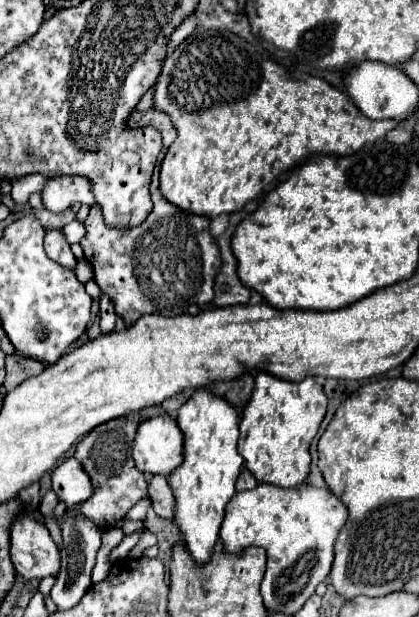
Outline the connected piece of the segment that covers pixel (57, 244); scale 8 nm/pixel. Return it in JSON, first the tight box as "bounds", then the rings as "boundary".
{"bounds":[45,230,77,268],"boundary":[[[45,230],[45,252],[51,260],[59,262],[65,268],[75,268],[77,264],[63,230]]]}

